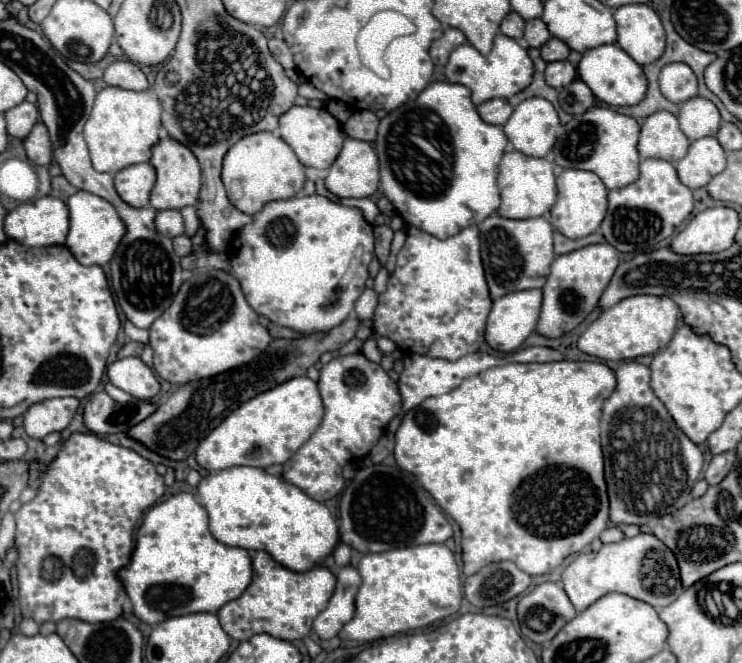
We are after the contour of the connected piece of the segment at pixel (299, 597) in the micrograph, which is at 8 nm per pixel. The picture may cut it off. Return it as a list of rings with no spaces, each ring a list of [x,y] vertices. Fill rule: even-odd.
[[[267,552],[253,556],[253,580],[247,590],[219,610],[223,630],[235,640],[247,640],[255,634],[271,634],[281,640],[301,640],[311,632],[315,616],[327,606],[335,592],[337,576],[323,564],[315,564],[307,572],[293,572],[275,562]]]

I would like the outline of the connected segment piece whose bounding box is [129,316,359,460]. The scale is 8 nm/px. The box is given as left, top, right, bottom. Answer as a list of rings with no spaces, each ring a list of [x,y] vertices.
[[[351,316],[345,322],[341,322],[337,328],[329,332],[313,332],[305,334],[297,340],[287,338],[273,338],[267,350],[255,358],[251,364],[237,366],[233,370],[227,370],[219,376],[191,382],[177,386],[177,390],[141,424],[133,426],[129,430],[129,436],[143,442],[151,450],[159,452],[161,456],[167,456],[171,460],[185,460],[189,454],[195,452],[199,442],[215,428],[219,426],[233,410],[237,410],[243,402],[255,398],[261,392],[267,392],[275,388],[277,384],[283,384],[295,376],[305,376],[311,366],[315,366],[323,352],[339,350],[343,344],[347,344],[351,338],[355,338],[355,332],[359,328],[359,318]]]

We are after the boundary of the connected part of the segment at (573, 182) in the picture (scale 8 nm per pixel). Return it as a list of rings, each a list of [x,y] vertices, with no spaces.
[[[567,168],[557,178],[557,202],[551,208],[551,224],[567,238],[583,238],[599,230],[605,214],[607,214],[607,188],[595,172]]]

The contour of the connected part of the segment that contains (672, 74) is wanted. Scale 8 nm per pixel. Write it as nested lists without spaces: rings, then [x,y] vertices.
[[[671,62],[659,72],[659,86],[667,100],[685,102],[697,96],[697,76],[683,62]]]

